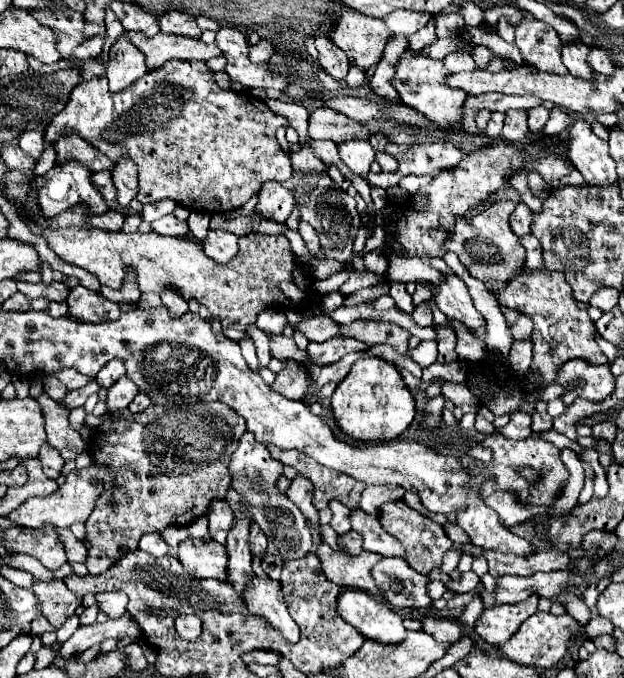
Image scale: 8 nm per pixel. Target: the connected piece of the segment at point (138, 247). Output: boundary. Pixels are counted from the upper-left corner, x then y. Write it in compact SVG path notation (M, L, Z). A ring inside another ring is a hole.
M7 172L7 178L3 180L3 198L9 200L11 204L19 202L23 216L27 218L27 224L35 224L29 226L29 230L33 234L39 234L47 240L49 248L67 264L79 266L91 274L95 274L101 284L111 286L115 290L121 288L123 278L125 278L125 266L133 266L137 270L137 280L139 280L139 288L141 292L157 292L161 294L163 286L177 286L179 292L183 294L183 298L197 298L199 304L203 304L219 322L223 328L235 328L245 332L245 328L249 324L253 324L257 320L257 314L261 310L265 310L267 306L285 310L285 308L299 308L305 310L307 306L311 306L311 302L317 300L317 292L311 286L311 276L299 268L299 264L295 262L293 254L291 254L291 246L289 240L283 234L247 234L241 238L241 246L239 246L239 254L229 262L229 264L217 264L215 260L211 260L205 252L203 246L195 240L187 240L187 238L171 238L171 236L159 236L155 232L147 232L147 234L123 234L123 232L111 232L111 230L103 230L103 228L95 228L87 224L87 206L75 206L75 210L65 210L63 214L57 214L57 218L43 218L43 212L37 204L37 200L29 198L31 188L35 186L31 182L33 174L25 174L25 172Z

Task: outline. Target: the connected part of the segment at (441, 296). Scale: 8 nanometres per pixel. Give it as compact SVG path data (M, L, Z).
M445 274L445 282L437 286L433 300L445 316L459 320L471 332L485 328L485 318L475 310L467 286L457 274Z

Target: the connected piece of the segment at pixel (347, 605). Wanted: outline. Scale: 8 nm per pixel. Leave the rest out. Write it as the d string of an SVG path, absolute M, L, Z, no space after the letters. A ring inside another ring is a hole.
M347 590L339 594L337 610L369 640L395 644L405 638L403 618L385 602L379 602L377 598L371 598L361 590Z

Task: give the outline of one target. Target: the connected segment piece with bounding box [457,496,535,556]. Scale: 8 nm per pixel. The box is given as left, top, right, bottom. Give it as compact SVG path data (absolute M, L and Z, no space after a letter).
M471 496L469 506L457 512L457 524L469 534L471 542L483 550L497 550L519 556L535 552L535 548L525 538L519 538L501 526L497 512L491 510L481 496Z

